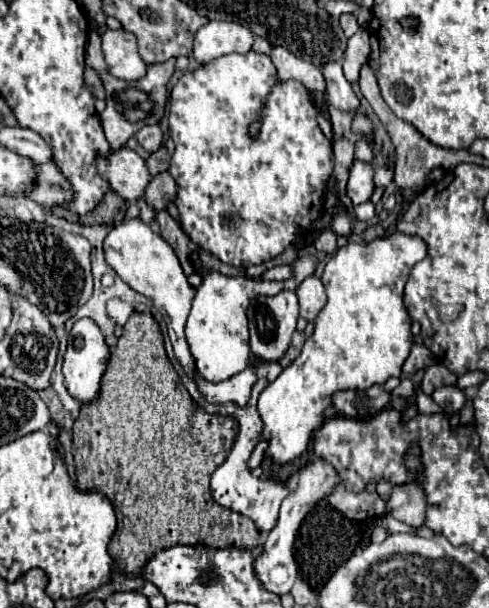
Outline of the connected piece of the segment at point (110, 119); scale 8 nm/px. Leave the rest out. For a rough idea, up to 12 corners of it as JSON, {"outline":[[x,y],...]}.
{"outline":[[92,31],[86,65],[104,81],[100,115],[112,151],[140,125],[166,115],[166,87],[176,59],[150,65],[140,81],[106,71]]}

